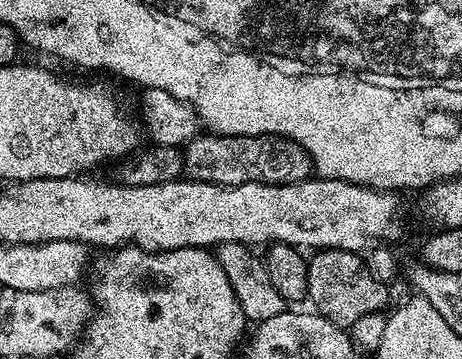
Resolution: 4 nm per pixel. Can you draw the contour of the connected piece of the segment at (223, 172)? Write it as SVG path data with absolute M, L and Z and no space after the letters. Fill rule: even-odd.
M200 132L182 150L184 156L184 174L193 182L209 182L219 186L237 186L251 182L265 182L271 186L278 186L286 182L303 182L313 173L312 161L293 138L284 138L281 134L247 134L234 136L233 134L218 134L215 132Z

